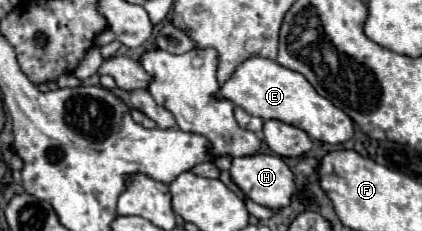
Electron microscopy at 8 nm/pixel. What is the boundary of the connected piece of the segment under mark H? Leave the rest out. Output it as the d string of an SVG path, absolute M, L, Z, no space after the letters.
M256 154L256 156L234 158L232 166L230 166L230 178L242 190L244 196L248 196L252 202L262 204L272 210L288 206L292 192L294 192L294 176L292 176L290 168L284 164L284 160L276 154Z

